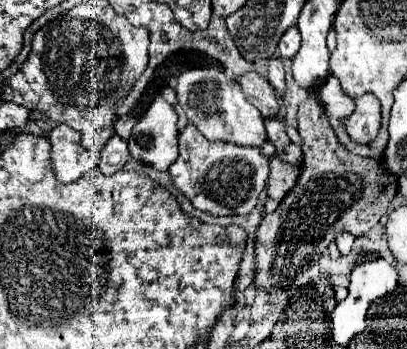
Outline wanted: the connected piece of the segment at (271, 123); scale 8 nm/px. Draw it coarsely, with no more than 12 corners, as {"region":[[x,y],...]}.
{"region":[[265,117],[269,141],[277,153],[291,143],[277,117]]}

